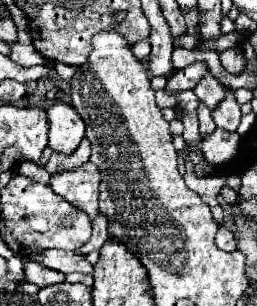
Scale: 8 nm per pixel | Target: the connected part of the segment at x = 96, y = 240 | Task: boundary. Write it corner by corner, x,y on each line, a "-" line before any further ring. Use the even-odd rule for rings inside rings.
102,213
98,215
98,219
94,219
92,221
92,237
90,237
90,241
75,251
75,253
82,253
82,255
86,256
90,251
94,251
94,249
100,249
104,243
108,241
108,231
106,231
106,219
102,217

